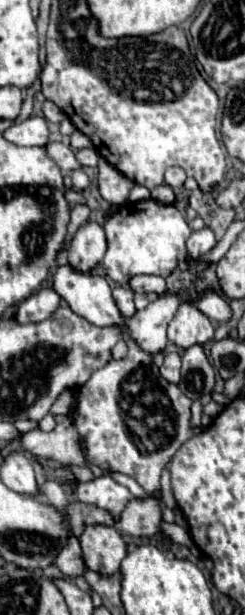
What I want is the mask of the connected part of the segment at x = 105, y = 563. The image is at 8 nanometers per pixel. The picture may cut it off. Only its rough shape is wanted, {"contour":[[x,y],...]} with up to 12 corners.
{"contour":[[102,525],[84,529],[86,567],[114,575],[126,557],[122,535]]}

